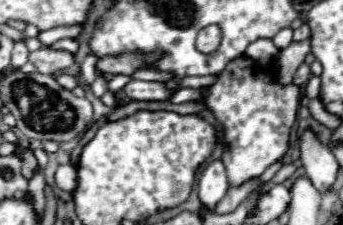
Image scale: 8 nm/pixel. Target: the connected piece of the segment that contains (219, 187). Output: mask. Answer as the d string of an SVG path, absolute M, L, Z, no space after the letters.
M221 159L211 161L205 171L201 173L199 179L199 199L203 205L207 205L209 209L213 209L219 199L223 199L223 195L229 189L229 181L227 181L227 173L225 173L225 165Z

